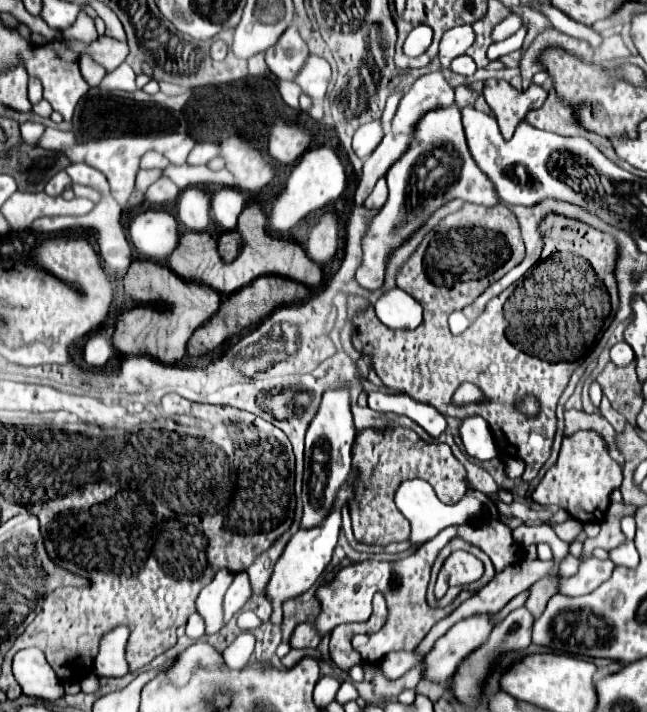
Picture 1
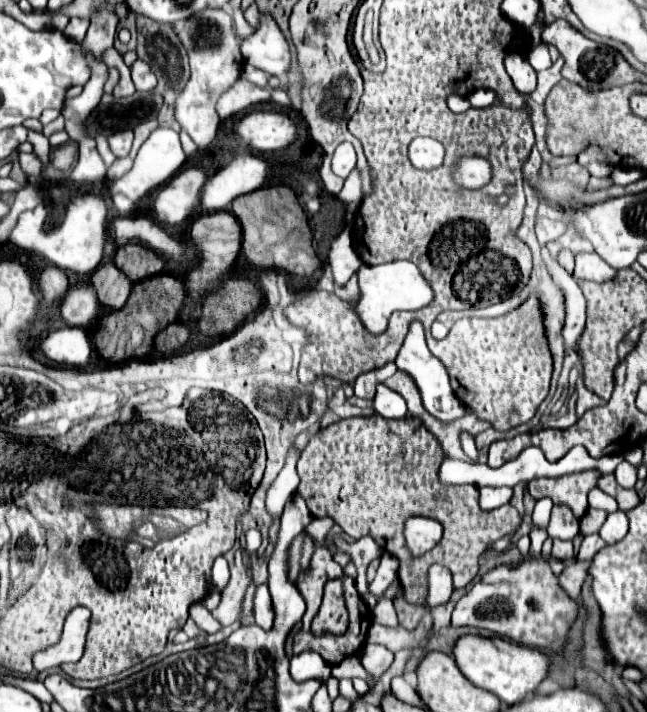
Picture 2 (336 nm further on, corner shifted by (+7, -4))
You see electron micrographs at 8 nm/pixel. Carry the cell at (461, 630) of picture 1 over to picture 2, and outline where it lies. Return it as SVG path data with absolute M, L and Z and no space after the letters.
M526 560L518 568L500 566L476 582L474 588L458 600L452 612L452 626L490 630L496 636L530 648L552 648L560 652L574 618L576 602L568 600L564 590L556 586L556 576L548 562Z

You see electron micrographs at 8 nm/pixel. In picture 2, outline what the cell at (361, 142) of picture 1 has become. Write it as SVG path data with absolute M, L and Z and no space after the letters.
M342 142L336 152L334 152L334 158L332 158L332 170L334 174L346 178L356 166L356 150L350 142Z

